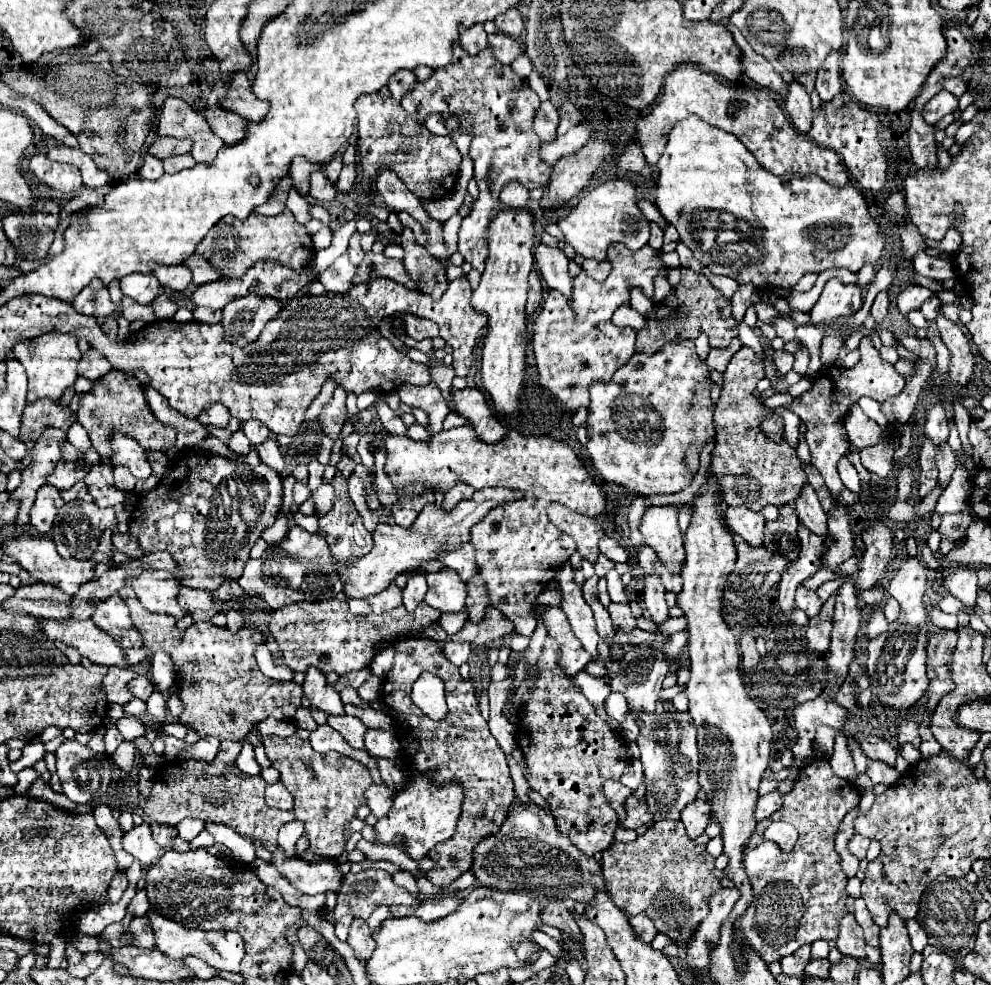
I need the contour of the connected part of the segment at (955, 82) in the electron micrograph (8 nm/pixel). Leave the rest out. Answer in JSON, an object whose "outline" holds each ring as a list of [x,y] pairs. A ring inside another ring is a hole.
{"outline":[[[945,78],[943,80],[943,88],[949,90],[953,96],[961,98],[965,94],[965,90],[967,90],[967,84],[961,78]]]}

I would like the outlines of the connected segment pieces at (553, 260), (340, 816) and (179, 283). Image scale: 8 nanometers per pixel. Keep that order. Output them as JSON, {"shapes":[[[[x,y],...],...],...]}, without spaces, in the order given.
{"shapes":[[[[545,244],[537,246],[535,262],[547,288],[561,292],[571,302],[571,276],[567,272],[567,256],[559,248],[549,248]]],[[[265,736],[263,744],[265,744],[265,752],[267,752],[269,760],[273,762],[273,768],[277,768],[281,772],[281,782],[285,784],[285,788],[295,798],[293,812],[295,812],[295,818],[305,824],[305,834],[309,836],[309,848],[317,856],[323,856],[323,858],[339,856],[343,852],[343,846],[345,846],[343,826],[345,826],[347,820],[351,820],[355,816],[355,810],[361,804],[365,804],[363,792],[373,784],[369,770],[363,764],[359,764],[359,762],[355,762],[351,758],[345,758],[345,756],[341,756],[337,752],[333,752],[329,756],[317,754],[317,752],[313,752],[309,740],[301,740],[299,736],[289,736],[289,738]]],[[[179,264],[179,266],[157,266],[155,276],[161,282],[161,286],[171,288],[175,292],[185,290],[191,284],[191,278],[193,278],[191,270],[183,264]]]]}

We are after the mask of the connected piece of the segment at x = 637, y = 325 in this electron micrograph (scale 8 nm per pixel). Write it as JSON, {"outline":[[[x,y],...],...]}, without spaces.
{"outline":[[[623,304],[615,310],[611,322],[615,326],[621,326],[621,328],[633,328],[633,330],[641,330],[643,328],[643,316],[631,308],[631,304]]]}

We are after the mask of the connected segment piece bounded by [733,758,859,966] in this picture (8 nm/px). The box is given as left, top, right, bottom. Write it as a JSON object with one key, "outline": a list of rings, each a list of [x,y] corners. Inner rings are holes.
{"outline":[[[813,760],[801,770],[795,788],[783,796],[783,808],[771,820],[783,820],[797,828],[799,838],[791,852],[783,852],[777,844],[753,836],[743,854],[743,866],[753,886],[753,900],[747,912],[735,920],[733,938],[745,944],[761,944],[759,952],[767,951],[767,966],[793,954],[803,944],[819,938],[835,940],[839,920],[847,914],[845,884],[841,858],[835,852],[835,834],[845,814],[859,804],[859,792],[831,772],[827,760]]]}

